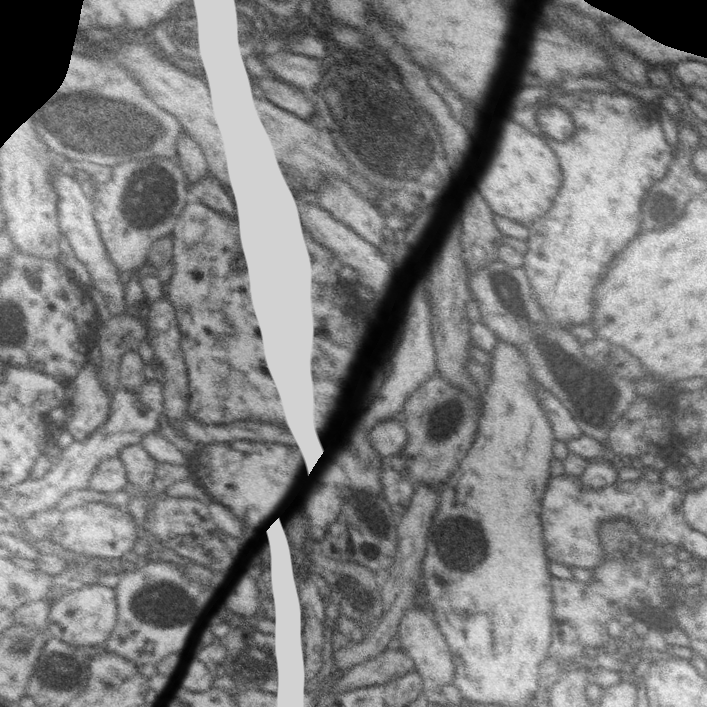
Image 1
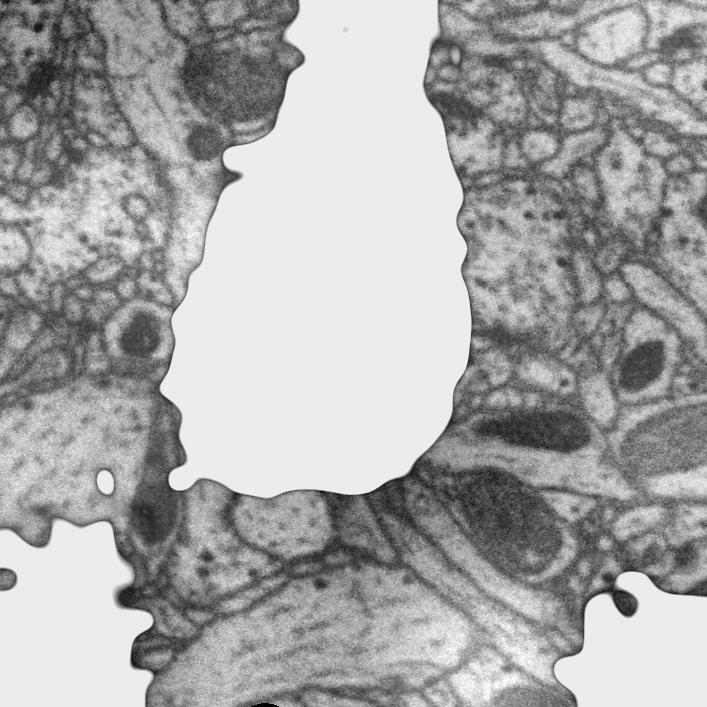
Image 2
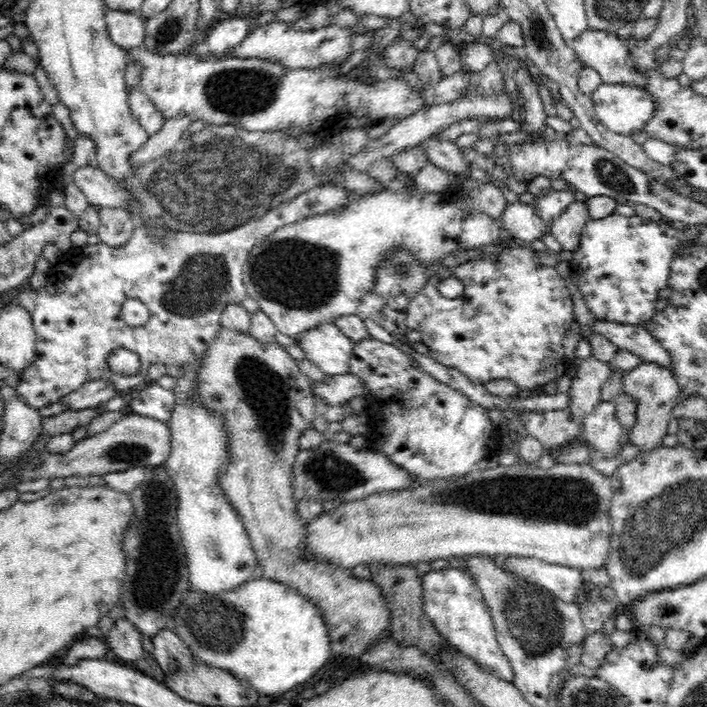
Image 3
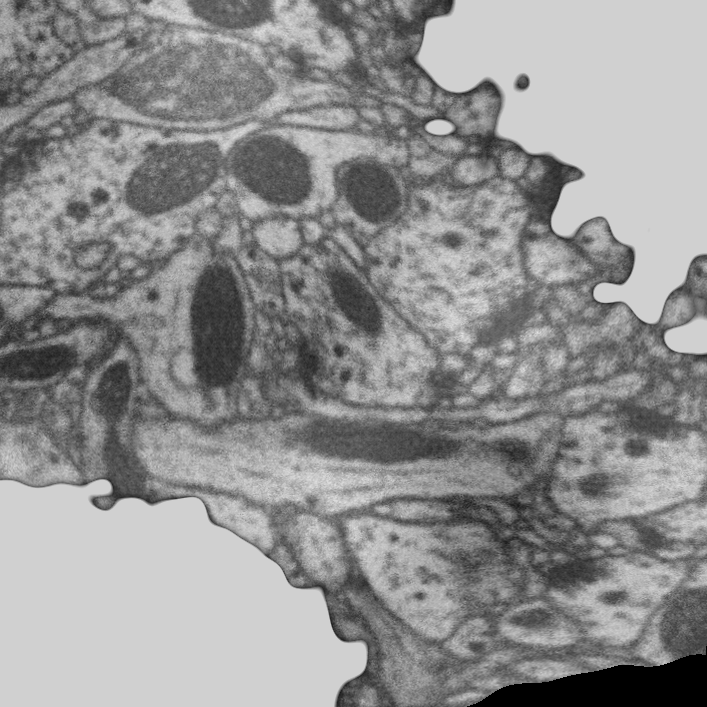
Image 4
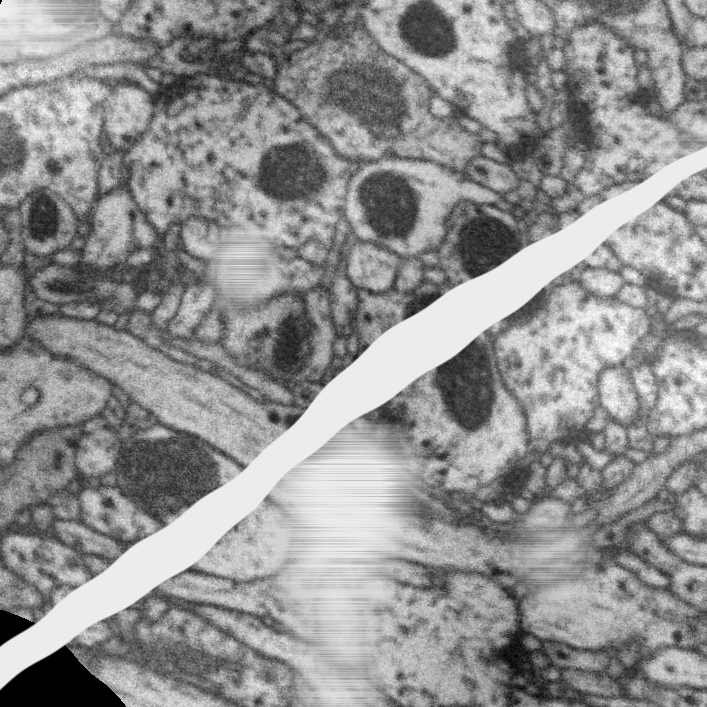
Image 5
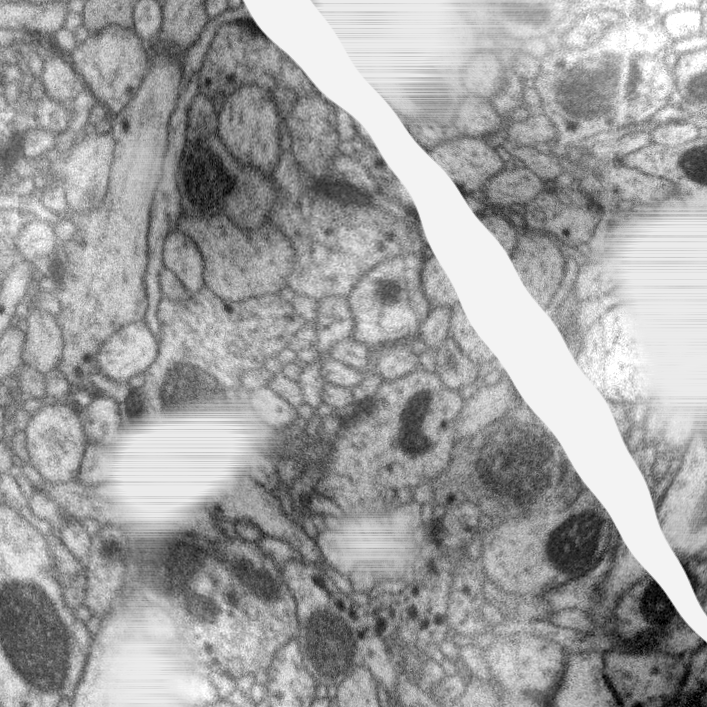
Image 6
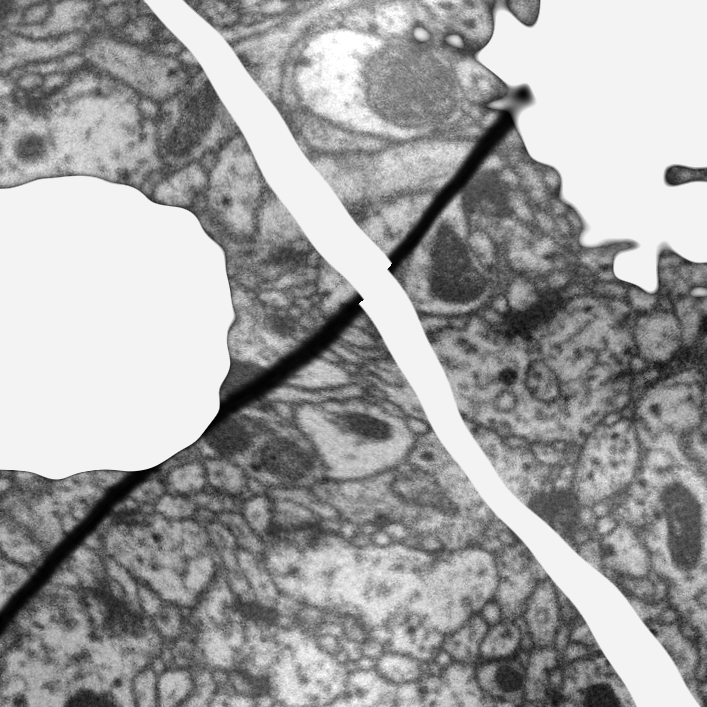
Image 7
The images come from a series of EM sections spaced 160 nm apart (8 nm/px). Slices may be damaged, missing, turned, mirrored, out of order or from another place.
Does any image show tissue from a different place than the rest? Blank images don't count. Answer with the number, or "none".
6

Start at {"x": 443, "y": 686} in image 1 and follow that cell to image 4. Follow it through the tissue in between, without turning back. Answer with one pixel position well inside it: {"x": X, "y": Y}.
{"x": 111, "y": 0}

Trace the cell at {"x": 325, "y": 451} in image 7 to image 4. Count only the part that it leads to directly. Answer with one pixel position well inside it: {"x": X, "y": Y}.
{"x": 287, "y": 171}

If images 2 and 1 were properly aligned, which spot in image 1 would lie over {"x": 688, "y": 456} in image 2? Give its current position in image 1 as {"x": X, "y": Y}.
{"x": 125, "y": 110}

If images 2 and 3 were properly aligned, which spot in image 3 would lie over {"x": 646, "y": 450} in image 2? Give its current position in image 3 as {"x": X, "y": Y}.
{"x": 659, "y": 527}

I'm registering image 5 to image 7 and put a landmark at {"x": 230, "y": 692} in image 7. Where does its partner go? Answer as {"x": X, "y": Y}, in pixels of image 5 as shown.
{"x": 667, "y": 98}

